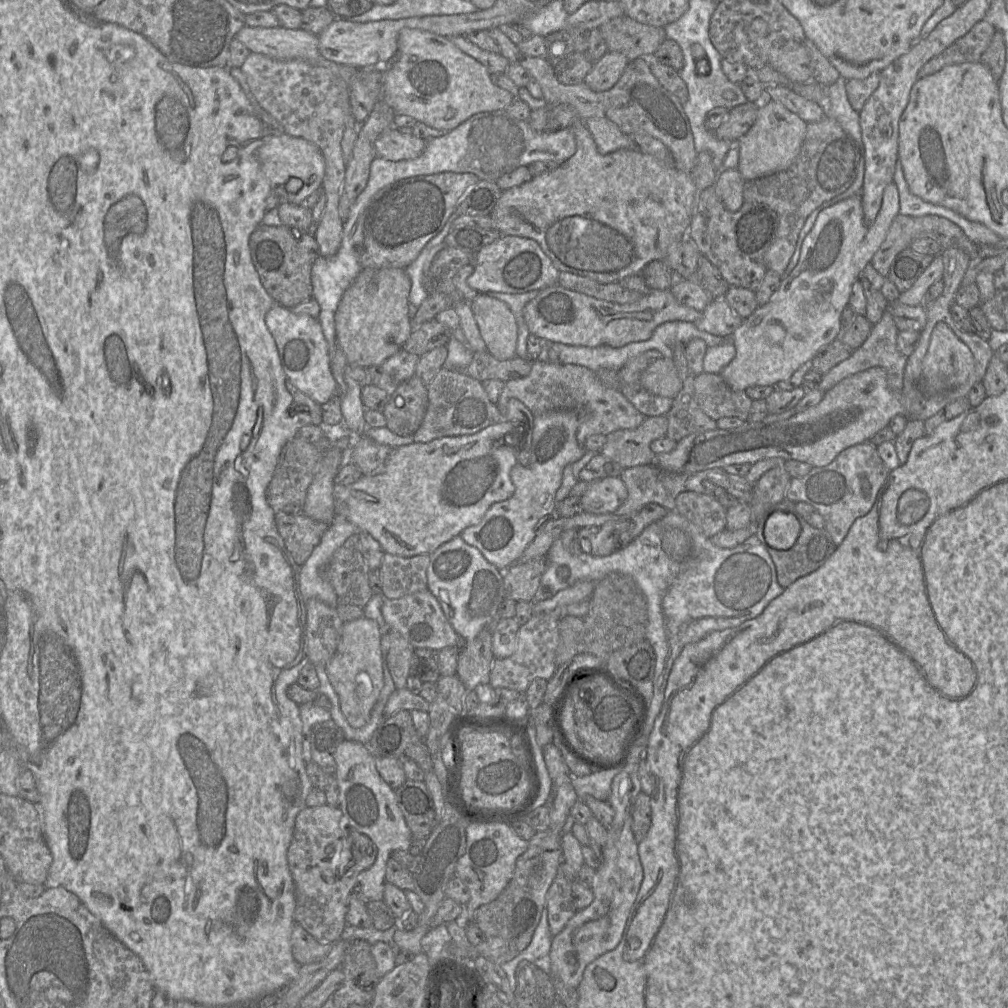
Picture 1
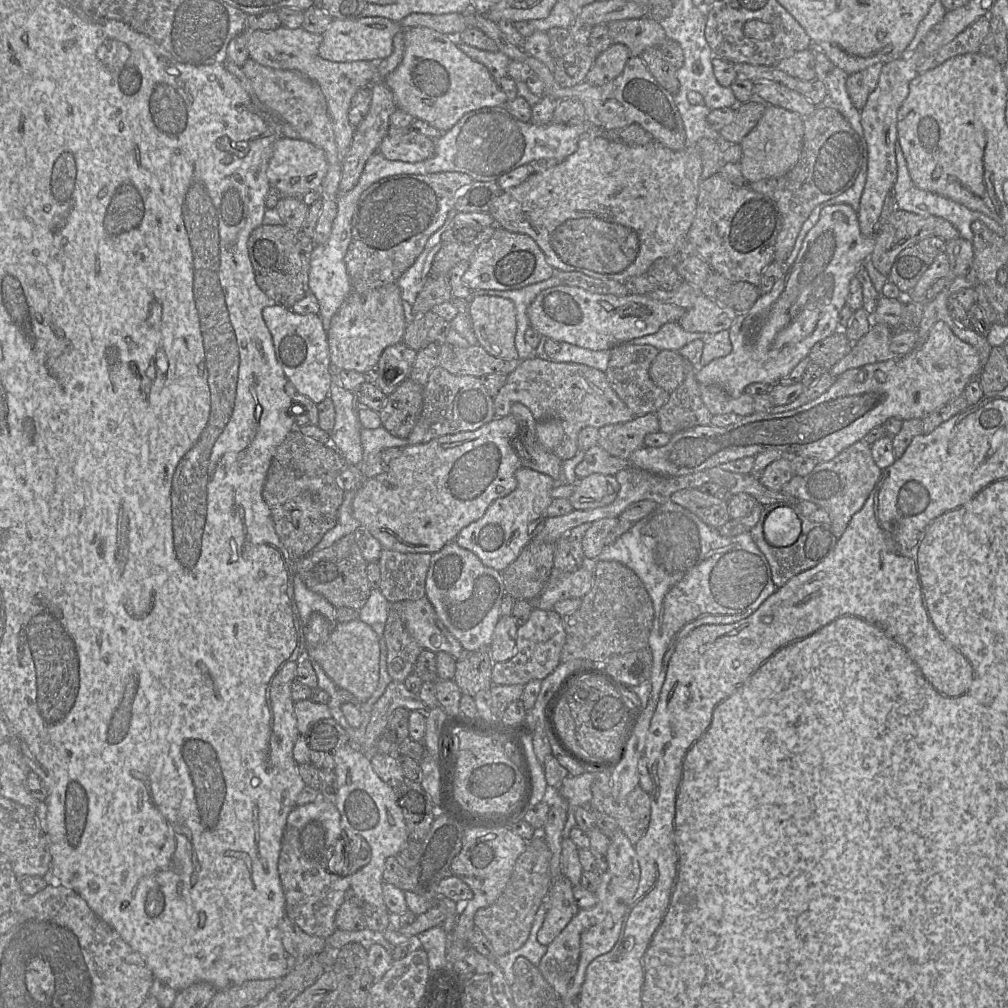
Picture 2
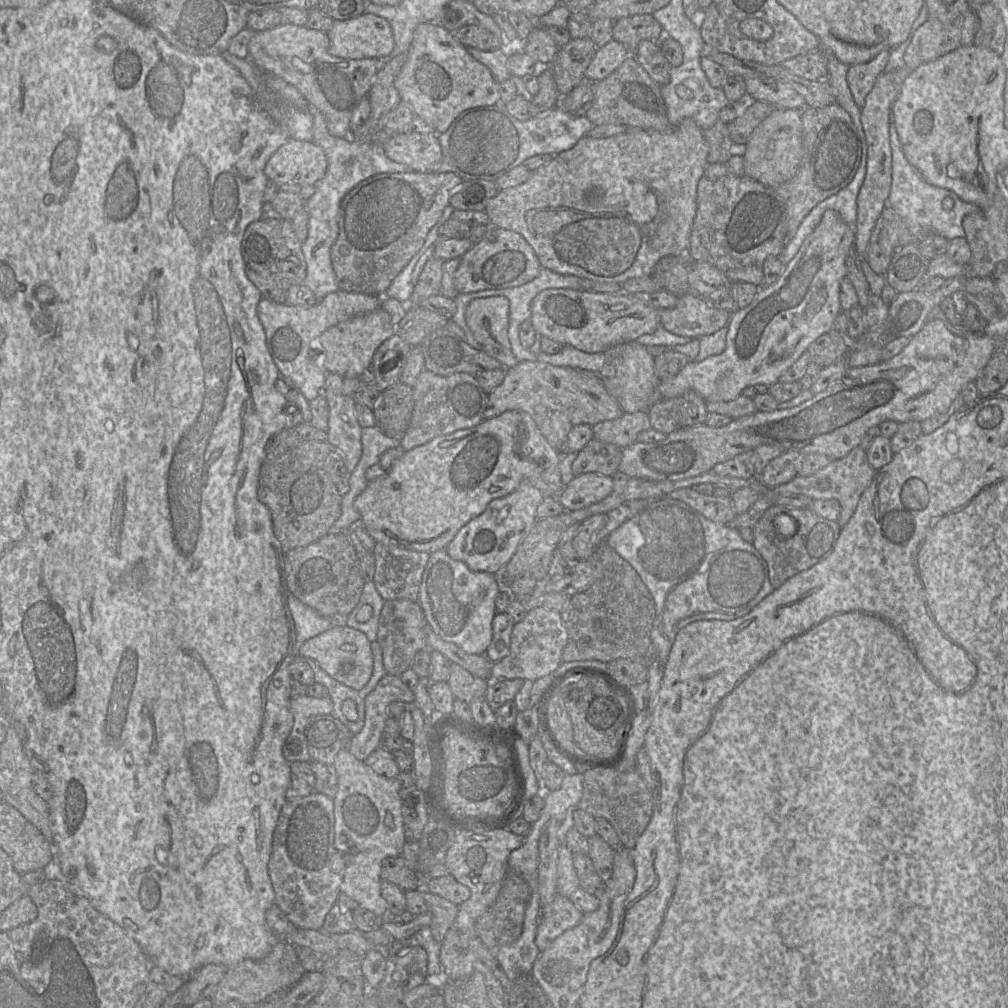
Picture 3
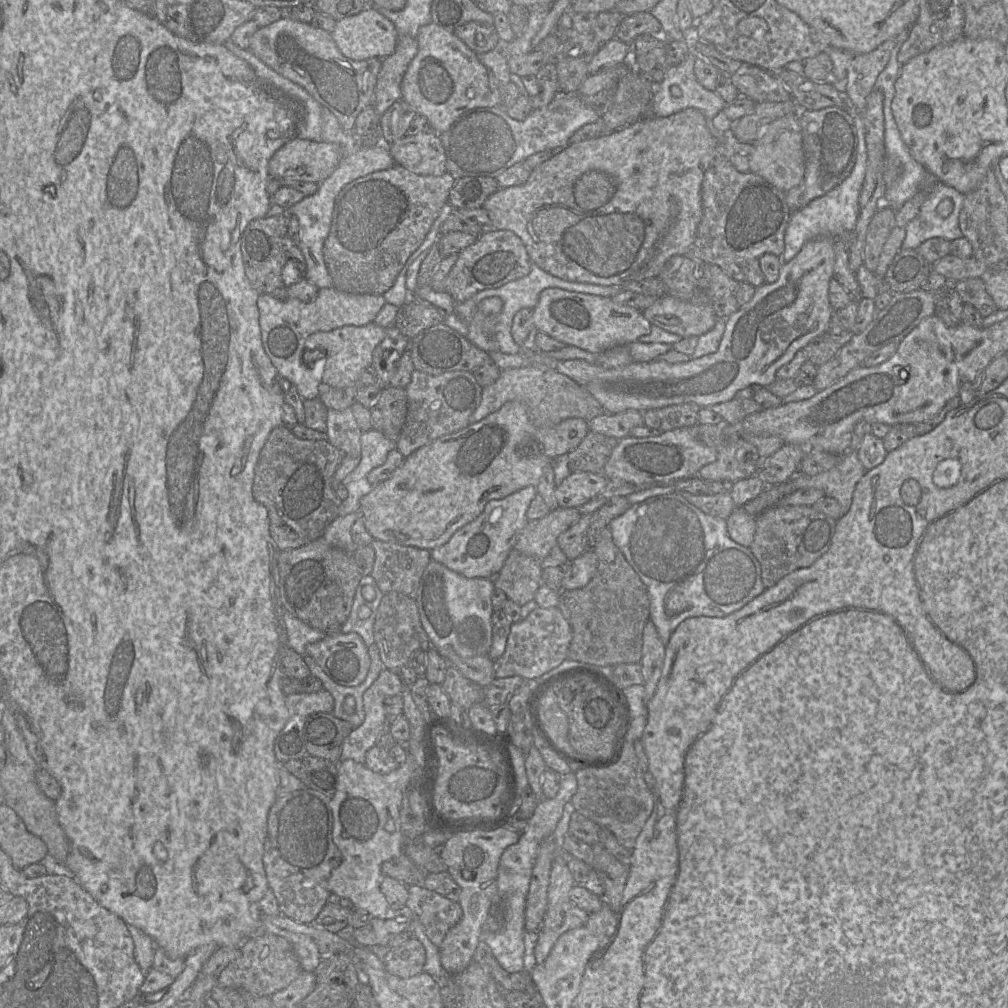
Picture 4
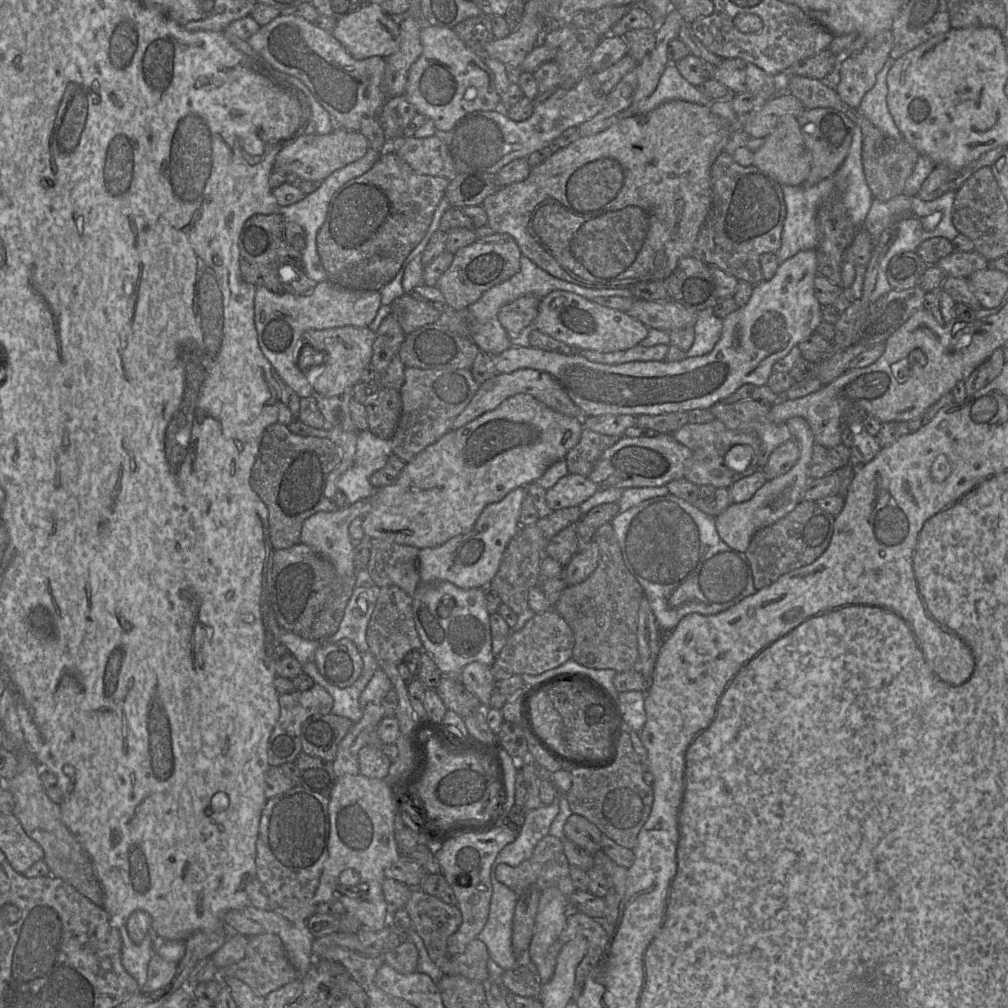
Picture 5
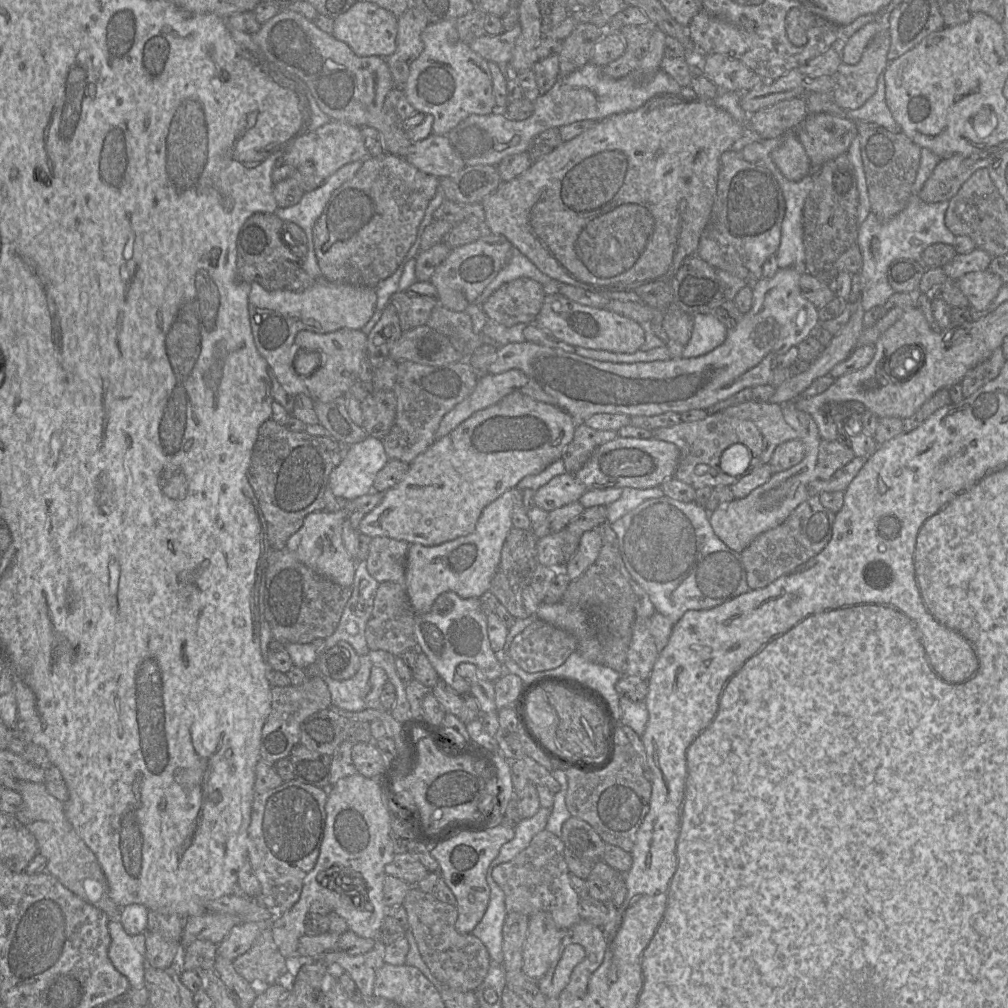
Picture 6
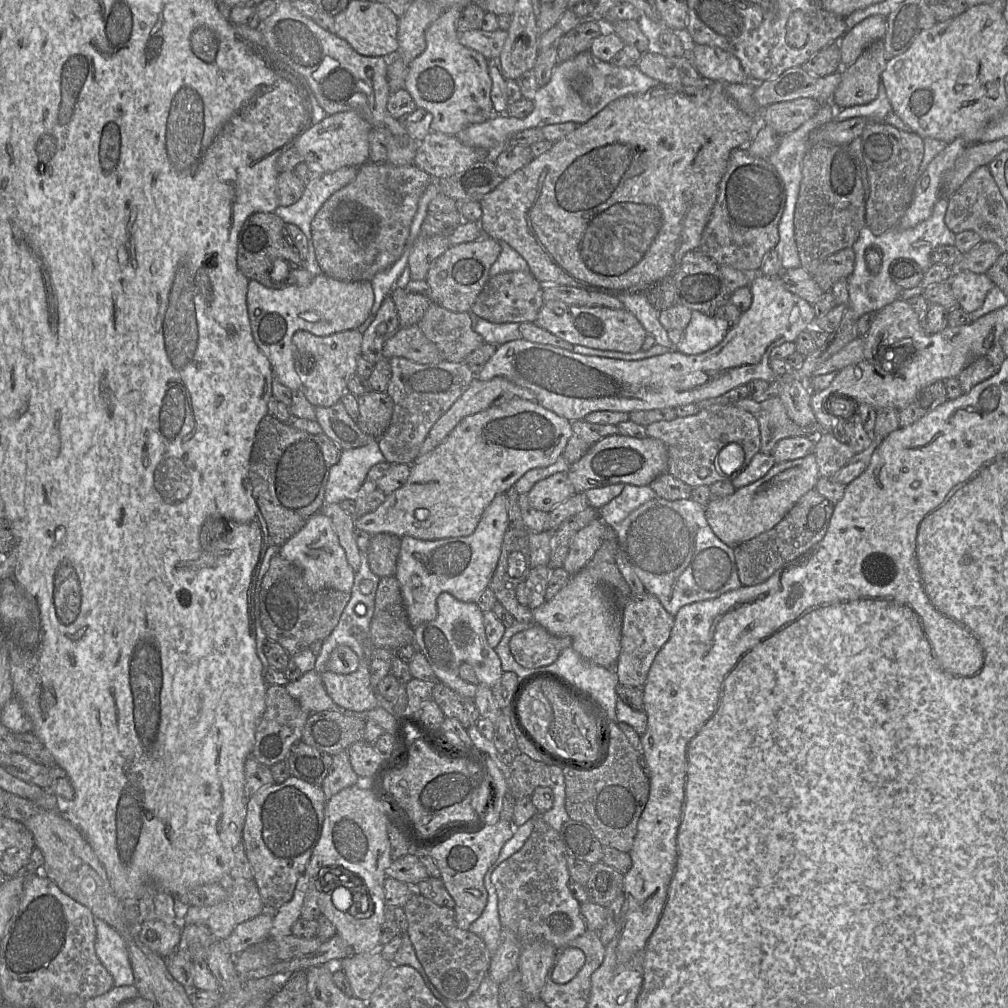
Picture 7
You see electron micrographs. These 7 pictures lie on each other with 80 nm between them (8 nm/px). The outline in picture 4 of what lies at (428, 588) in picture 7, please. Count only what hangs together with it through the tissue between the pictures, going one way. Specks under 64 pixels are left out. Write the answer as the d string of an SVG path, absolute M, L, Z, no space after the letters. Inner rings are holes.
M527 486L504 499L489 501L474 521L456 531L444 545L430 550L431 559L466 578L493 580L527 525L526 513L536 495L536 487Z

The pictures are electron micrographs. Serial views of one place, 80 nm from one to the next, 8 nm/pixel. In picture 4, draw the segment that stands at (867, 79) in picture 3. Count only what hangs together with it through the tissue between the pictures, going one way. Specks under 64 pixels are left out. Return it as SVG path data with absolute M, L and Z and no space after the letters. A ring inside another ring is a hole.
M897 37L890 38L871 52L855 55L851 61L847 70L845 93L858 110L865 110L867 96L888 64L896 44Z

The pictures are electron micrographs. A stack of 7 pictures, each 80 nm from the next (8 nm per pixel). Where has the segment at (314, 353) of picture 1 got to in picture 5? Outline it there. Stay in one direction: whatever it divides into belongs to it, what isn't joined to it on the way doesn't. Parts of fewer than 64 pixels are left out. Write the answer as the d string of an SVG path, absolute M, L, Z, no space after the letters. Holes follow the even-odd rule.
M330 281L317 283L309 296L277 294L263 286L256 286L254 324L260 350L274 371L300 398L312 396L312 381L315 376L310 370L311 364L316 360L313 353L303 353L305 345L301 342L302 334L308 330L326 330L343 326L368 327L381 306L379 291L351 290Z

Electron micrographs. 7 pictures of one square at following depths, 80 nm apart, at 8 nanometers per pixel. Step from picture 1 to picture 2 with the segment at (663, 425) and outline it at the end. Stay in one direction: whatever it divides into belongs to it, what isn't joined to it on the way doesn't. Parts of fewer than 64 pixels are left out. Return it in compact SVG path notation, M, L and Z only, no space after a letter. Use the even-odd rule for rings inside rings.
M656 413L634 417L629 422L610 424L598 429L598 445L610 455L628 459L631 454L645 446L644 438L660 431Z

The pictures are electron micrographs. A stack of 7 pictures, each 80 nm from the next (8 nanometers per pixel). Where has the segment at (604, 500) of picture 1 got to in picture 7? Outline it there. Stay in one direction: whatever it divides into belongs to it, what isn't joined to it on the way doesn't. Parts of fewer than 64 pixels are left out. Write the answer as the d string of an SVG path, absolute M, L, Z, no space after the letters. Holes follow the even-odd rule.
M559 472L538 481L527 495L532 508L549 513L575 493L567 474Z

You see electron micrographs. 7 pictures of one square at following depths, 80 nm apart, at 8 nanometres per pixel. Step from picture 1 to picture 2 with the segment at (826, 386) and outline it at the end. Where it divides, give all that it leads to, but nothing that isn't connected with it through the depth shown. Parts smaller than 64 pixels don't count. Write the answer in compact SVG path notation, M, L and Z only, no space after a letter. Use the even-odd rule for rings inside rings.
M872 324L868 333L853 343L851 351L829 372L837 378L849 369L902 357L890 350L892 337L893 329L887 324Z

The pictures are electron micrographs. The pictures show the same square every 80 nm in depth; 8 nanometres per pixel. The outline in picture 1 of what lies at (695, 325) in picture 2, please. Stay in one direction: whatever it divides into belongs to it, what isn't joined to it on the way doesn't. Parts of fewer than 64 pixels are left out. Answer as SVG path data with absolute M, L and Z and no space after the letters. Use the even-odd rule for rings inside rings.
M715 298L702 311L702 316L693 323L702 331L731 339L743 321L724 298Z

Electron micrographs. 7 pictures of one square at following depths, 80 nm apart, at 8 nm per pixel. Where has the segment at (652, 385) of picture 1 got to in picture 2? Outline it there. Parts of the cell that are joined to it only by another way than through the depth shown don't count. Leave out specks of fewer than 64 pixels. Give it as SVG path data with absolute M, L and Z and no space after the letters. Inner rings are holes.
M661 350L650 366L649 376L657 386L671 393L685 378L685 358L677 351Z

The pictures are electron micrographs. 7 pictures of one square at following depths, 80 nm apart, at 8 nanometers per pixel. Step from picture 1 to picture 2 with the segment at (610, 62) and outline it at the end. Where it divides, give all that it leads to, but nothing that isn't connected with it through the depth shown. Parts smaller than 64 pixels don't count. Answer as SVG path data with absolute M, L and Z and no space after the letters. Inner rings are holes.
M612 43L605 51L598 54L585 81L602 86L618 77L631 57L629 48L620 43Z

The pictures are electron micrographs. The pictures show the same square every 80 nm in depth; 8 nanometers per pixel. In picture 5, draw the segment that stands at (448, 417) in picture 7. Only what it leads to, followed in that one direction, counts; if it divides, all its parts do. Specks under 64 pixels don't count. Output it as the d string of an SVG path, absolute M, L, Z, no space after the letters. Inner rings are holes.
M526 368L511 373L498 373L494 377L480 384L479 389L471 402L454 420L452 430L457 430L482 414L494 410L504 400L516 394L529 394L552 410L566 416L575 417L577 419L589 417L584 415L583 411L571 400L560 383L550 374Z

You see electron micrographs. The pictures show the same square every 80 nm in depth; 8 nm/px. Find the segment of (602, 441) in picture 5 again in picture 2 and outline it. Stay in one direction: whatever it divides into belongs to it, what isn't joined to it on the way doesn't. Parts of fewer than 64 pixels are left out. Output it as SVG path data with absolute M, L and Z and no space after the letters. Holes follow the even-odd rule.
M597 444L585 452L583 460L575 468L575 474L578 480L594 473L615 476L629 466L628 459L612 456Z

